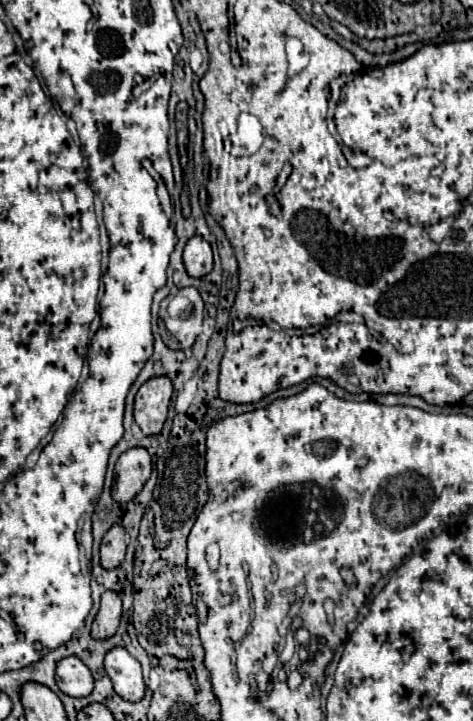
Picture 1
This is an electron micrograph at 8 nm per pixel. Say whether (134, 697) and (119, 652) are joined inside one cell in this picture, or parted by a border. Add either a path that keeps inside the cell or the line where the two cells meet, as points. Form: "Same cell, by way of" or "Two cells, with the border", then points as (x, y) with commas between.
Same cell, by way of (135, 675)

